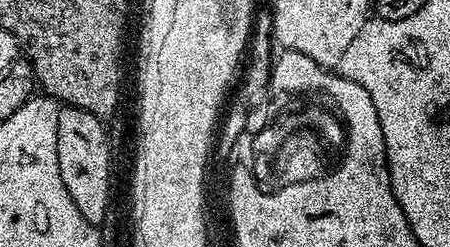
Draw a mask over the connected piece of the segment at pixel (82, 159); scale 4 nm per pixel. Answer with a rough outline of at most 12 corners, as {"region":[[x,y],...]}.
{"region":[[61,107],[58,170],[90,226],[110,209],[113,150],[99,116]]}

